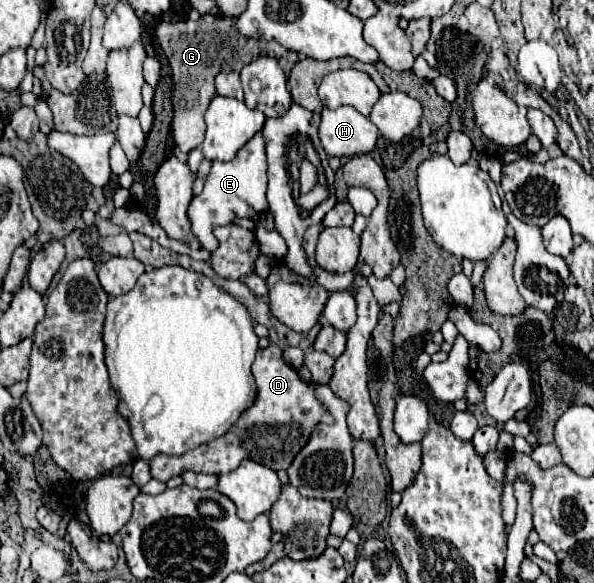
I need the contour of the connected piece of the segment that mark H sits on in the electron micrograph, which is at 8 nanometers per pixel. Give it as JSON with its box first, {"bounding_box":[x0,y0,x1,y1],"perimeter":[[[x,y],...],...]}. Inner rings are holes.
{"bounding_box":[319,106,379,158],"perimeter":[[[339,106],[337,110],[323,108],[319,138],[329,156],[351,158],[373,152],[379,140],[379,130],[353,106]]]}

